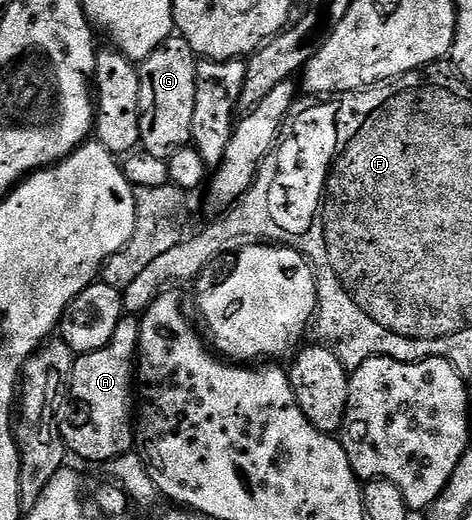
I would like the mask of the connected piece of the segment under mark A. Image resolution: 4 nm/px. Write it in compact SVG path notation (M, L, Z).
M123 316L109 346L96 352L79 354L74 359L74 367L68 385L68 393L74 397L78 405L78 426L66 426L60 430L60 437L66 444L71 455L83 458L86 462L113 463L115 458L121 458L135 449L135 423L132 421L132 379L136 374L136 359L138 357L138 323L134 316Z

